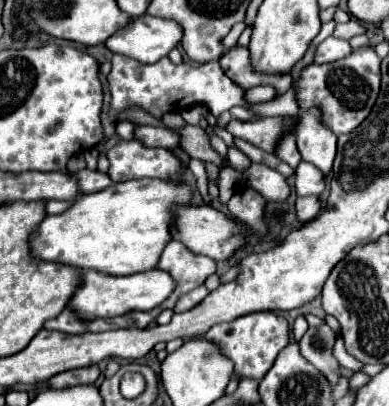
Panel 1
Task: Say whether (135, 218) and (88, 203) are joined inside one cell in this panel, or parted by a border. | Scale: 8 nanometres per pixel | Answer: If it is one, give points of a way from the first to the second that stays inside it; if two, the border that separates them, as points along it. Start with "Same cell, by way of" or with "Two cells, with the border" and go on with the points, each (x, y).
Same cell, by way of (115, 202)

